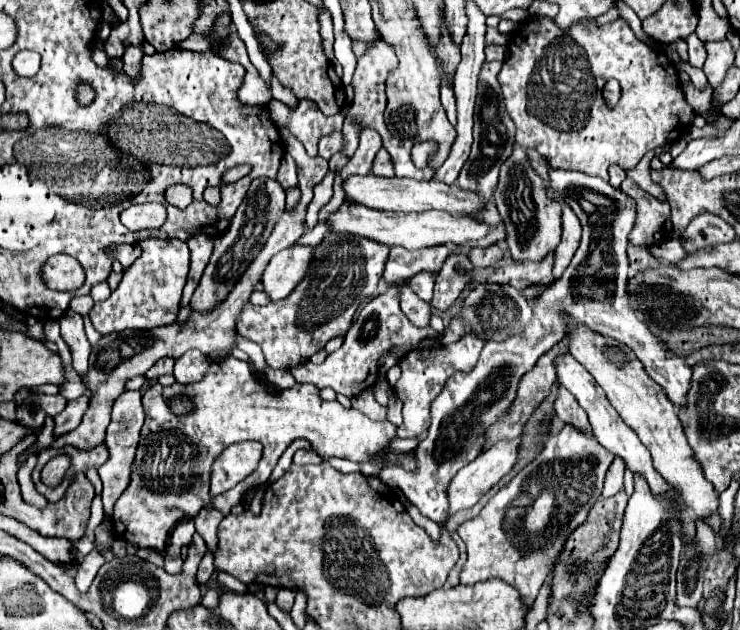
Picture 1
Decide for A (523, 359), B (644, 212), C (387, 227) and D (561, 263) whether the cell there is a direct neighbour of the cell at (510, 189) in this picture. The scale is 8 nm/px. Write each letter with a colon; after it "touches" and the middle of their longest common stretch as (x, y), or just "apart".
A: touches (553, 196)
B: apart
C: touches (505, 230)
D: touches (561, 228)

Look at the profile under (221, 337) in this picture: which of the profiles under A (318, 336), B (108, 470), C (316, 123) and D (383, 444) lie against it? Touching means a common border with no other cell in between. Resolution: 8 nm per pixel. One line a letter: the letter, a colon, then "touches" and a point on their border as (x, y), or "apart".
A: touches (236, 316)
B: touches (109, 417)
C: touches (300, 142)
D: touches (220, 356)

